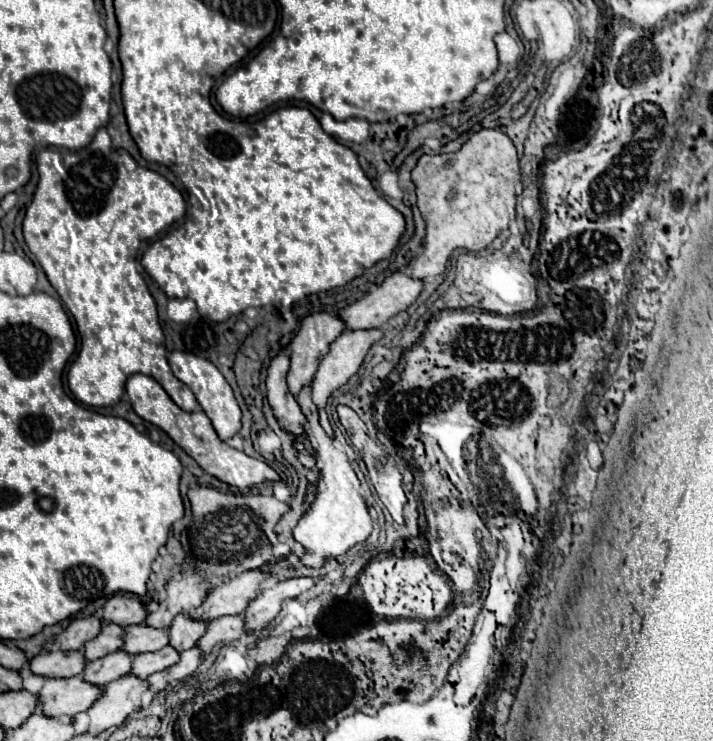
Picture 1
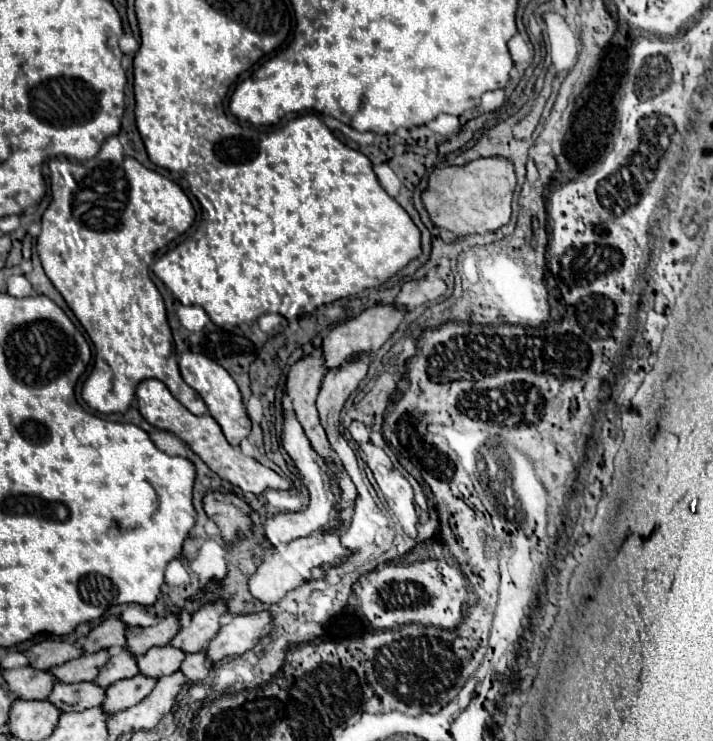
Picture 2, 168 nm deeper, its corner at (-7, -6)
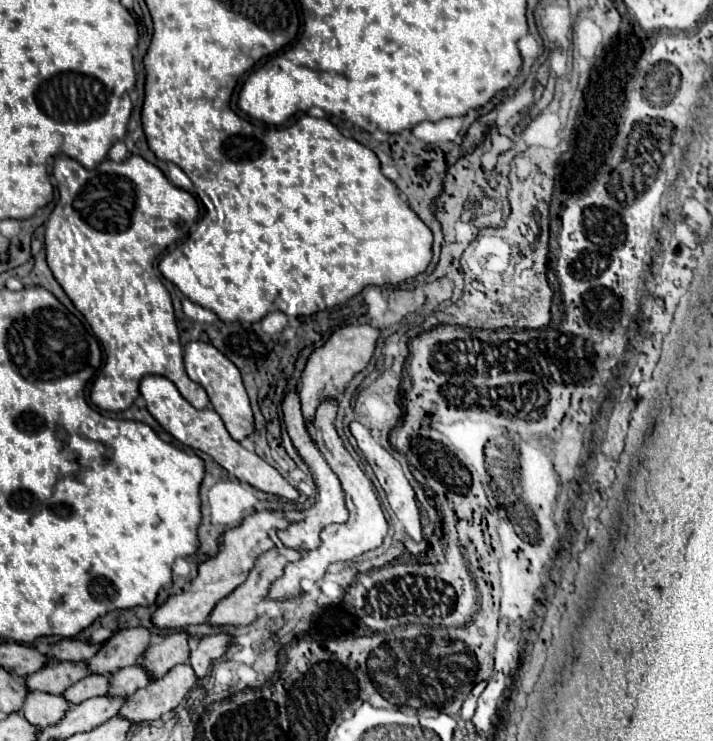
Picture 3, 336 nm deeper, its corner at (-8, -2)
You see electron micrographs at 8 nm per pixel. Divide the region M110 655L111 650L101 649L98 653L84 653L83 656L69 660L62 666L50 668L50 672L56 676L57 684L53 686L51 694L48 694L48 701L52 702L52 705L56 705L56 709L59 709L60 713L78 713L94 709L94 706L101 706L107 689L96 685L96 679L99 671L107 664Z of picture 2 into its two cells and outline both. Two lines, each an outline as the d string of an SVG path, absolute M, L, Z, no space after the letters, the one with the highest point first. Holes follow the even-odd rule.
M101 649L98 653L84 653L62 666L50 668L50 672L56 676L56 681L66 684L96 681L99 671L107 664L110 655L111 650L108 649Z
M96 681L74 682L66 684L58 682L53 686L48 701L56 705L60 713L78 713L94 706L101 706L107 689L96 685Z

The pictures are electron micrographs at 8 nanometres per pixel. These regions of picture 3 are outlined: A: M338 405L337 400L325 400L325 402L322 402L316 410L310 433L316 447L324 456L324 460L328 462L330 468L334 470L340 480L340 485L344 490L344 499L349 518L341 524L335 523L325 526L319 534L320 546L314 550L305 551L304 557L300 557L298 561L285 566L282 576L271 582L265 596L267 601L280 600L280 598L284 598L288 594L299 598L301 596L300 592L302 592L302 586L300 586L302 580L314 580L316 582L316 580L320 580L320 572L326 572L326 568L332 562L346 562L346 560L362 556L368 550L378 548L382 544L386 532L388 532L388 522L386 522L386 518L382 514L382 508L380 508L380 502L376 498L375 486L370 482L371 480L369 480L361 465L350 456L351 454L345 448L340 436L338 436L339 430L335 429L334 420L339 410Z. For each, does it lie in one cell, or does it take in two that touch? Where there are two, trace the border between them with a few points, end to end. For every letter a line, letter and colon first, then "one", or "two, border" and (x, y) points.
A: one

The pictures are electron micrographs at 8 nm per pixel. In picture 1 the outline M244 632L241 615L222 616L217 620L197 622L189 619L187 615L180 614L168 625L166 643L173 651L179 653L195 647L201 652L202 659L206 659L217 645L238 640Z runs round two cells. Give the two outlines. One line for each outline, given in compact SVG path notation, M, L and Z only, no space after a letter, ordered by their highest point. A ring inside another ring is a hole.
M184 614L174 617L172 623L168 625L167 646L179 653L190 650L200 638L201 633L205 632L205 625L207 621L197 622Z
M241 615L222 616L220 619L207 621L205 632L201 633L194 647L201 652L202 659L206 659L217 645L238 640L244 632L244 621Z

